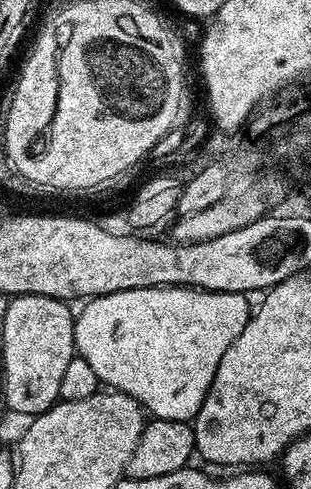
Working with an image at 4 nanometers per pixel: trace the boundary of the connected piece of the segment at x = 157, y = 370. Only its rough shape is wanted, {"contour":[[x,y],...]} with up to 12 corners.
{"contour":[[247,294],[87,300],[74,348],[151,418],[193,422]]}

